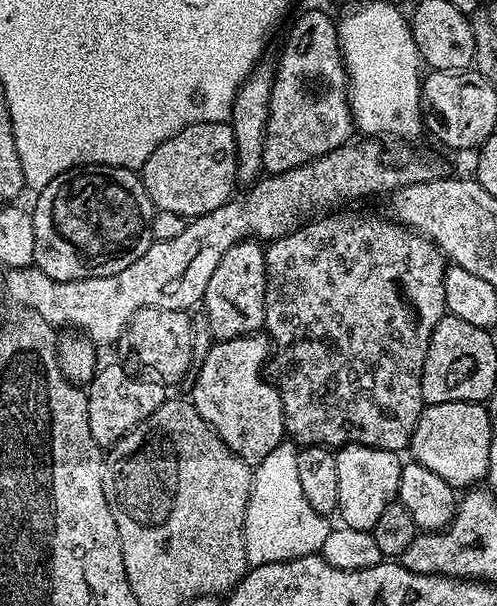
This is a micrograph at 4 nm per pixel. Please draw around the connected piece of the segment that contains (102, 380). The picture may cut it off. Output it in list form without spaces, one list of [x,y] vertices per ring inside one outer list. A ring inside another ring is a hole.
[[[123,363],[108,364],[99,369],[86,385],[88,393],[88,421],[90,434],[101,449],[107,450],[120,441],[134,426],[141,424],[166,399],[165,385],[156,380],[145,380],[133,374]]]

